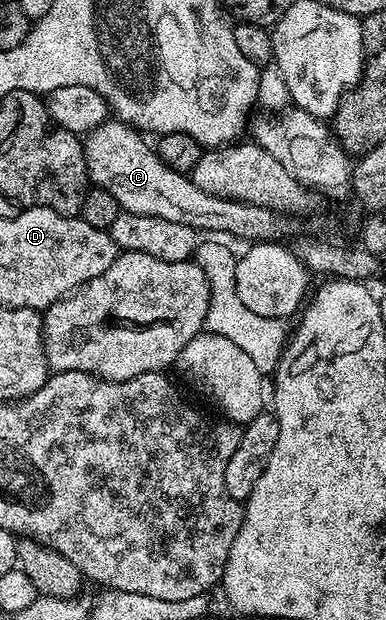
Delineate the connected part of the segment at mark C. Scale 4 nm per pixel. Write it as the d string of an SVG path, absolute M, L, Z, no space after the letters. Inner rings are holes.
M107 119L83 138L84 158L91 184L108 191L123 212L154 215L158 219L170 219L170 223L186 223L186 227L204 235L229 233L232 237L241 237L245 243L283 242L284 237L295 231L296 225L292 222L295 220L287 213L199 190L191 176L164 164L155 148L143 139L131 125L125 125L119 119Z

